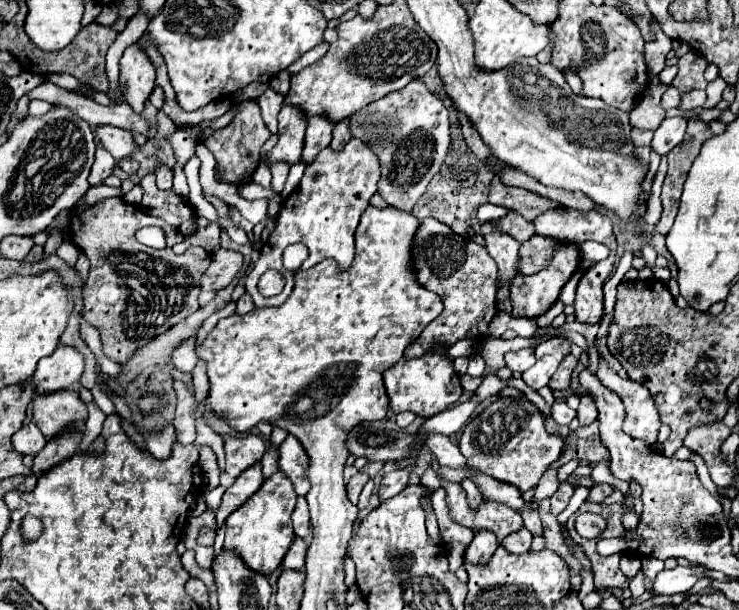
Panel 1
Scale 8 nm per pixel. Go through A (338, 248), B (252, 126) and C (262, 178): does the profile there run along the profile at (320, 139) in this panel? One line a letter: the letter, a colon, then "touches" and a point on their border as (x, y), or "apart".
A: touches (317, 154)
B: apart
C: apart

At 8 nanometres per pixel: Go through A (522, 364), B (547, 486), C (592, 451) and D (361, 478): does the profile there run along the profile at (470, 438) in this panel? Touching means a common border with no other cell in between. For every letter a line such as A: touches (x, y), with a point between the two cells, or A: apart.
A: apart
B: touches (541, 476)
C: touches (561, 454)
D: apart

